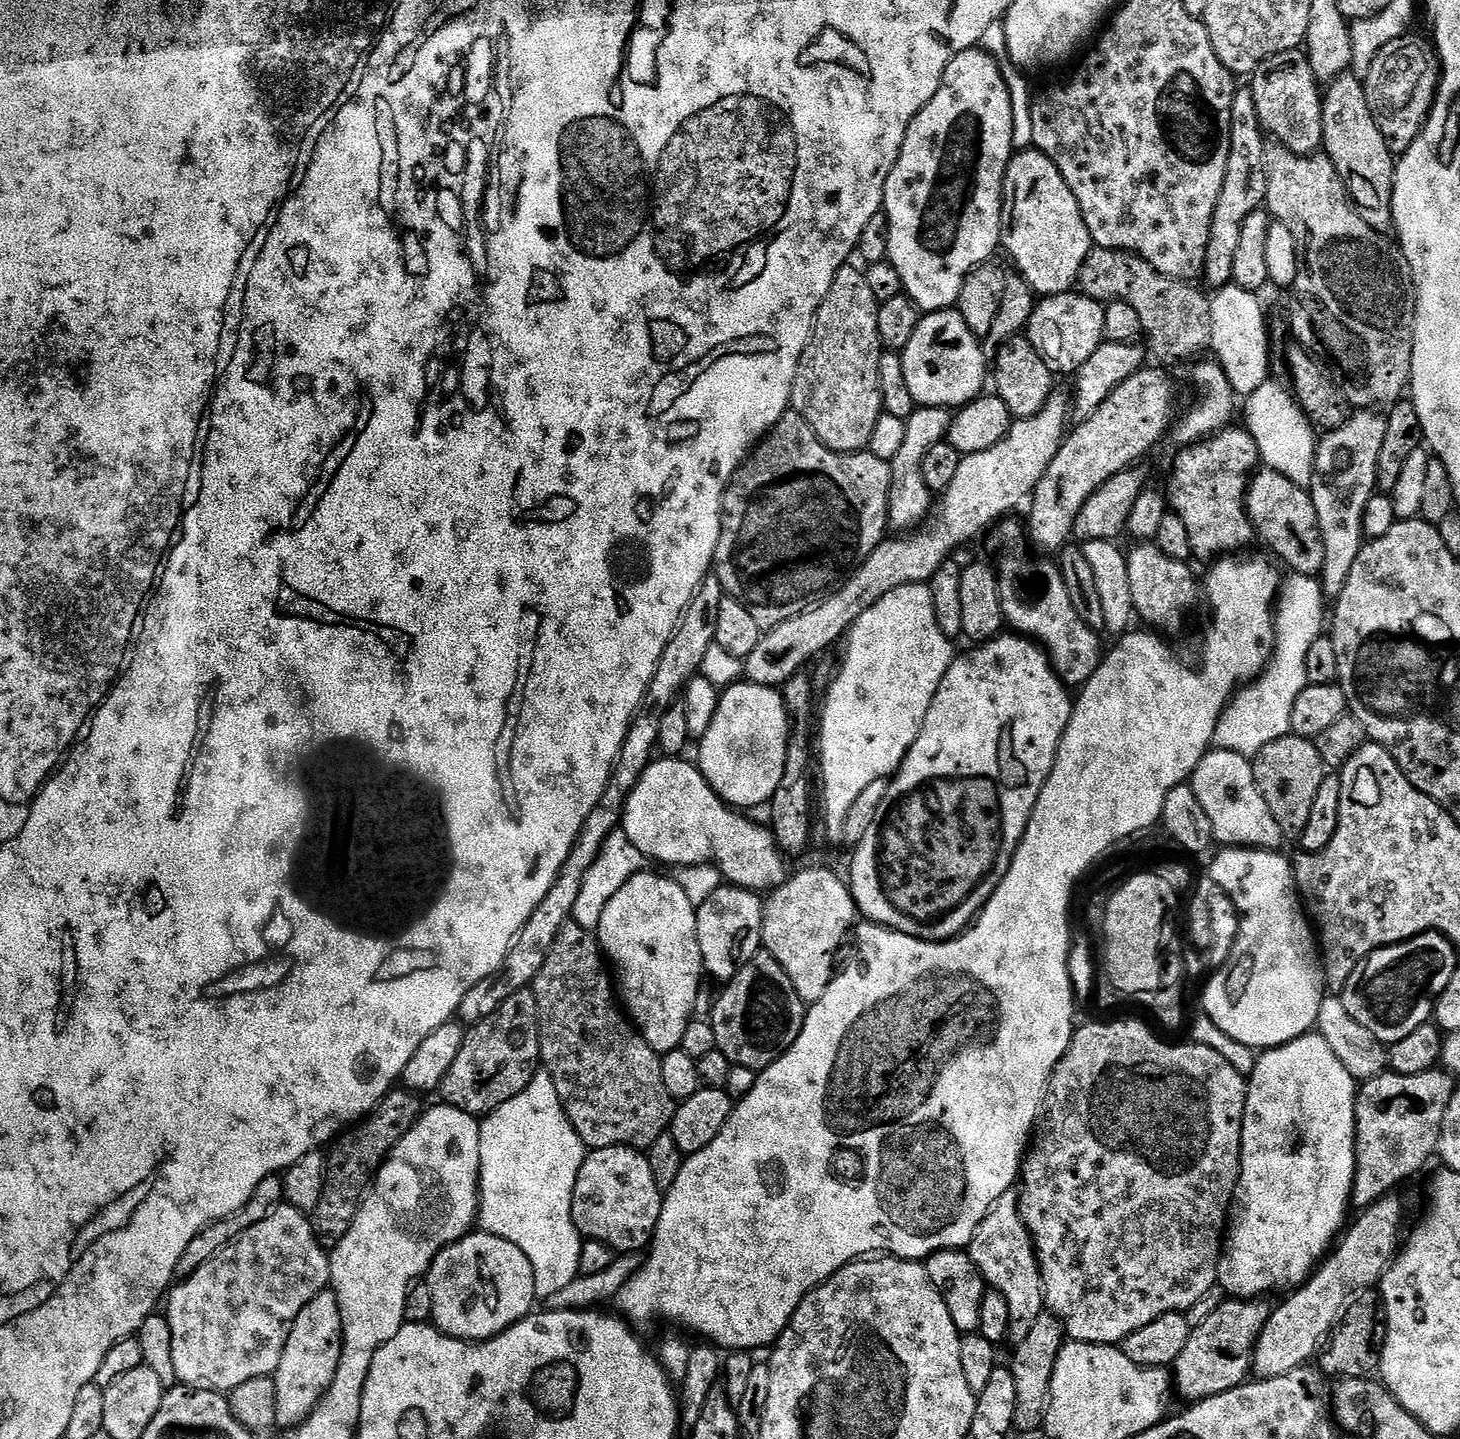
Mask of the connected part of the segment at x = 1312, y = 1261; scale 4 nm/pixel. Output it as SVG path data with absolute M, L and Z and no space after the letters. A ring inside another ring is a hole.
M1305 1034L1288 1044L1278 1048L1269 1048L1264 1056L1252 1068L1252 1076L1248 1080L1248 1097L1244 1111L1244 1125L1242 1126L1242 1142L1240 1143L1240 1183L1230 1209L1230 1219L1226 1225L1226 1243L1220 1253L1220 1265L1216 1271L1219 1287L1232 1298L1264 1298L1275 1288L1295 1289L1303 1285L1312 1275L1314 1269L1329 1255L1334 1241L1341 1235L1345 1227L1344 1215L1350 1212L1352 1203L1352 1183L1356 1173L1356 1093L1358 1082L1338 1062L1338 1054L1326 1042L1326 1038L1319 1034Z

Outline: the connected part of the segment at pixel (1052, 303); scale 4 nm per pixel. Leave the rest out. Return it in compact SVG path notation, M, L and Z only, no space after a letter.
M1073 290L1057 296L1045 296L1032 311L1032 317L1026 329L1028 341L1038 350L1042 362L1054 374L1068 372L1075 374L1079 368L1104 343L1104 309L1099 300L1090 298Z

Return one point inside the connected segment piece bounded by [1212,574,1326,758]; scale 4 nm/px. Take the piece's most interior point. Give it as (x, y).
(1261, 712)

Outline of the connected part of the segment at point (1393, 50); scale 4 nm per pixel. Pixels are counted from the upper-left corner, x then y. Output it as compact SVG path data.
M1405 34L1399 40L1375 49L1372 69L1364 80L1368 104L1376 115L1376 125L1386 138L1386 146L1390 146L1394 154L1405 152L1412 145L1436 101L1442 69L1433 45L1425 40L1415 40L1411 34Z

